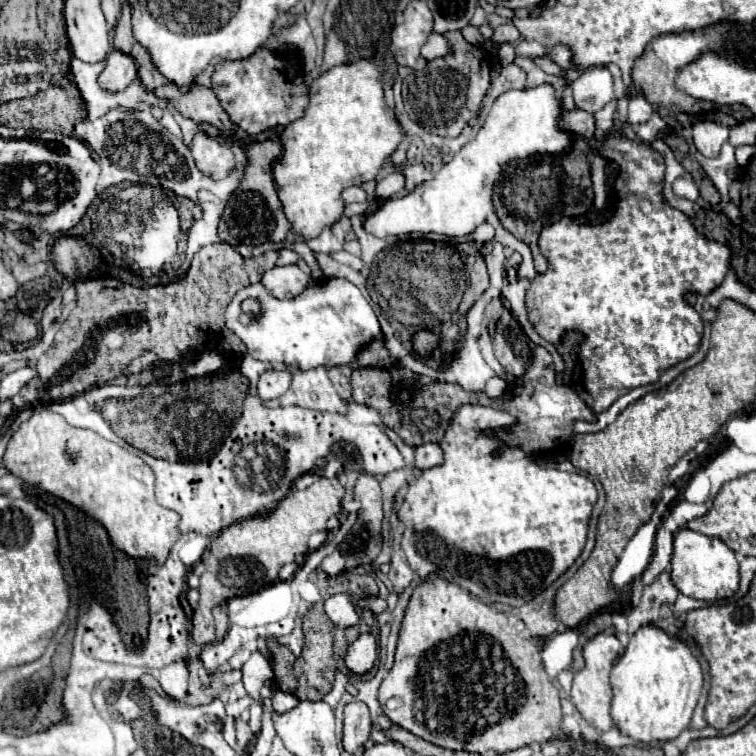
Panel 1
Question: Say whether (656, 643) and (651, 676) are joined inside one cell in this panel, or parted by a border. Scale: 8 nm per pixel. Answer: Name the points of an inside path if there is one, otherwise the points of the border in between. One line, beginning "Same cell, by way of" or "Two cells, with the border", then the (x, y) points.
Same cell, by way of (650, 664)

